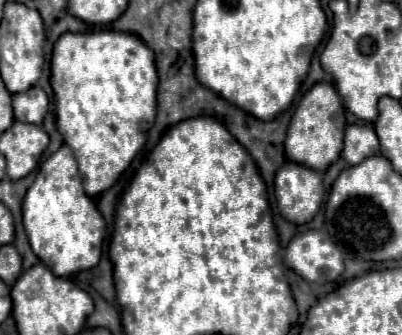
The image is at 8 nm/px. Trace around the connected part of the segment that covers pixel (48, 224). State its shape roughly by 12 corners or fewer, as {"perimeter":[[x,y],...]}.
{"perimeter":[[70,146],[24,198],[34,254],[58,276],[100,262],[106,222]]}

